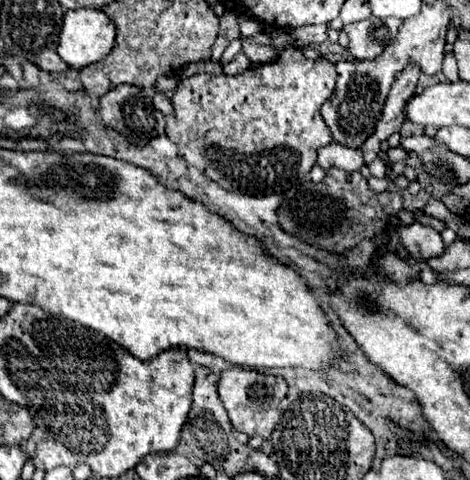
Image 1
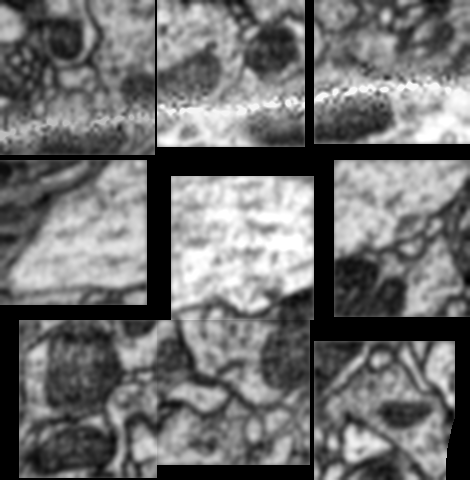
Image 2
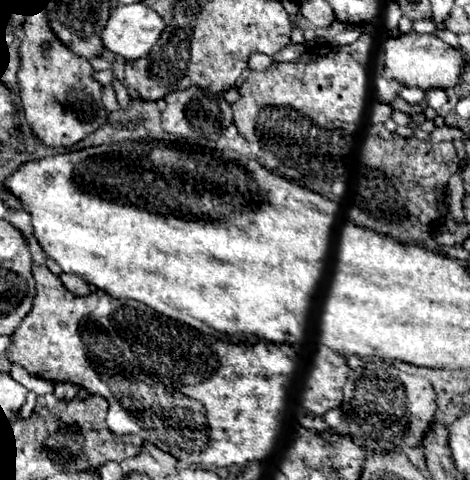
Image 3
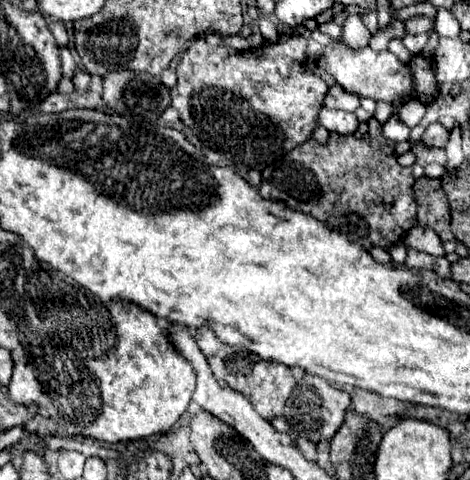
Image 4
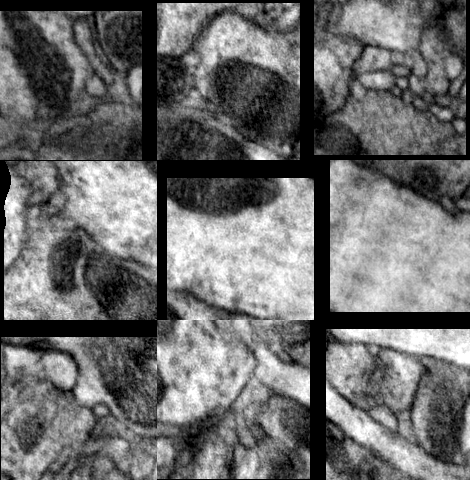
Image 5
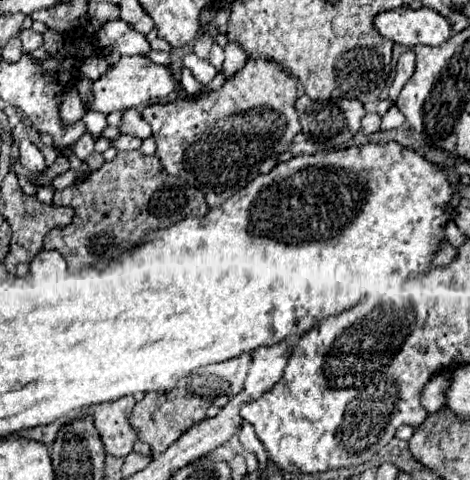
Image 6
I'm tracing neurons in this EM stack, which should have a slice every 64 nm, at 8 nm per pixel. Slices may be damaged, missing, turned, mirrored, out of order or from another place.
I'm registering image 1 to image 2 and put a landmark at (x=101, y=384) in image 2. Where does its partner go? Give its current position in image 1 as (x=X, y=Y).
(x=291, y=458)

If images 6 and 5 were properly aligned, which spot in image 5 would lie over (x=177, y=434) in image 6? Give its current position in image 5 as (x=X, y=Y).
(x=338, y=390)

